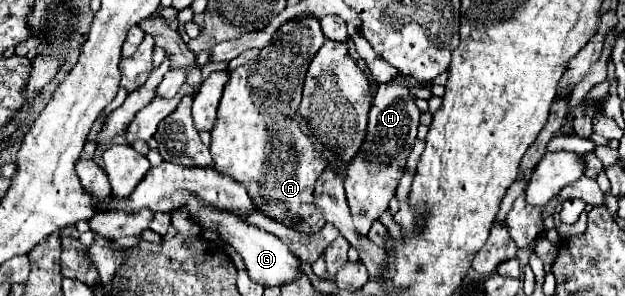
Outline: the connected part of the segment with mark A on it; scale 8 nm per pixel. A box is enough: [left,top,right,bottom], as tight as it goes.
[210,21,328,233]

